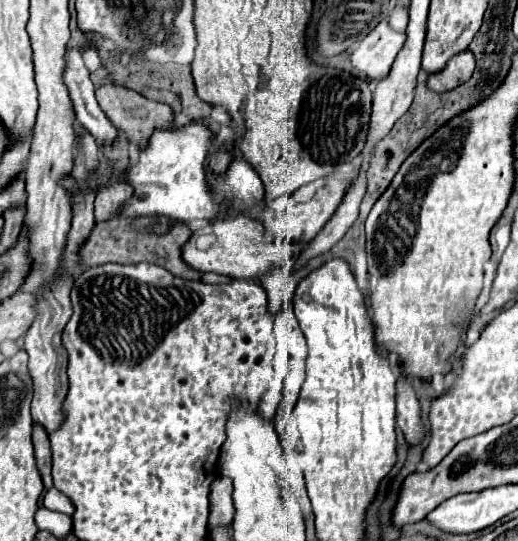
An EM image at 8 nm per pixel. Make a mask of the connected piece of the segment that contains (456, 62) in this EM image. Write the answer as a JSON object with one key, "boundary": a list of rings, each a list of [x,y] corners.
{"boundary":[[[467,51],[459,53],[457,57],[453,57],[449,61],[449,65],[441,73],[433,73],[433,77],[429,77],[427,85],[435,93],[451,91],[451,89],[463,85],[465,81],[469,81],[473,69],[475,69],[475,57]]]}

